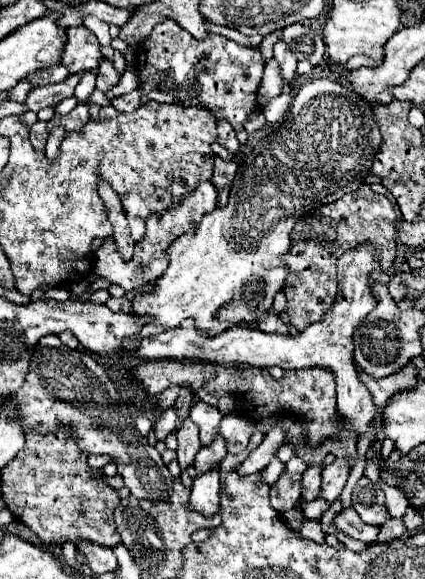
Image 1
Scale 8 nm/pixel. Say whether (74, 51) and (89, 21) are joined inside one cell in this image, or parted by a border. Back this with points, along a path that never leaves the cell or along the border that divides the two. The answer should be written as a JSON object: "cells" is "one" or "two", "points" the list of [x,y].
{"cells":"two","points":[[82,26],[86,27],[91,33],[93,33],[93,35],[95,35],[95,37],[97,37],[100,46]]}

